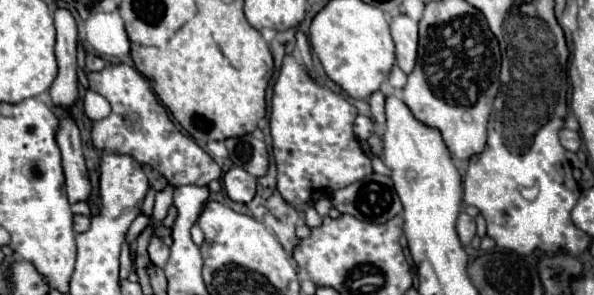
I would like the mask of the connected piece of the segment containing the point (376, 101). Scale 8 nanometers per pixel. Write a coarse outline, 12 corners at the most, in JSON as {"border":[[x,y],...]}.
{"border":[[382,91],[372,93],[370,107],[372,117],[378,123],[386,121],[384,103],[386,95]]}

